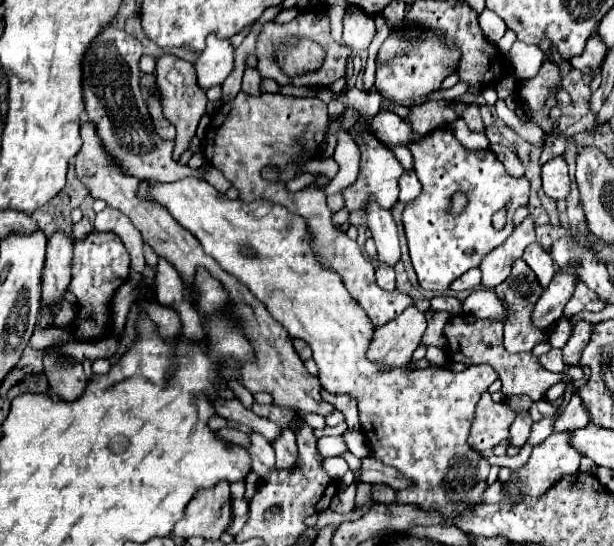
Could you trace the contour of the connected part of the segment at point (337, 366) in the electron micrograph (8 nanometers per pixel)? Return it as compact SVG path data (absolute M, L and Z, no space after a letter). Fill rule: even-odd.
M186 176L178 182L158 182L142 180L138 196L150 200L172 212L174 220L190 230L202 244L204 252L212 256L226 272L236 276L250 292L268 308L270 316L278 320L292 338L304 340L312 348L312 358L318 364L318 378L326 392L330 394L348 394L358 404L360 428L370 446L370 458L396 468L402 476L412 480L404 490L396 492L396 504L412 504L424 512L438 512L442 516L442 526L456 526L454 522L466 516L472 508L482 504L482 496L488 488L486 478L490 472L488 460L468 444L470 426L474 420L474 410L480 400L480 394L498 378L494 368L488 364L468 366L462 372L452 372L440 366L428 368L410 368L412 360L406 366L382 368L378 362L366 358L368 348L374 340L374 326L364 314L364 310L350 298L340 276L326 270L312 256L308 244L308 228L300 216L284 212L274 204L240 204L238 200L228 200L222 192L210 186L206 180ZM242 246L250 246L256 252L256 258L242 254Z

